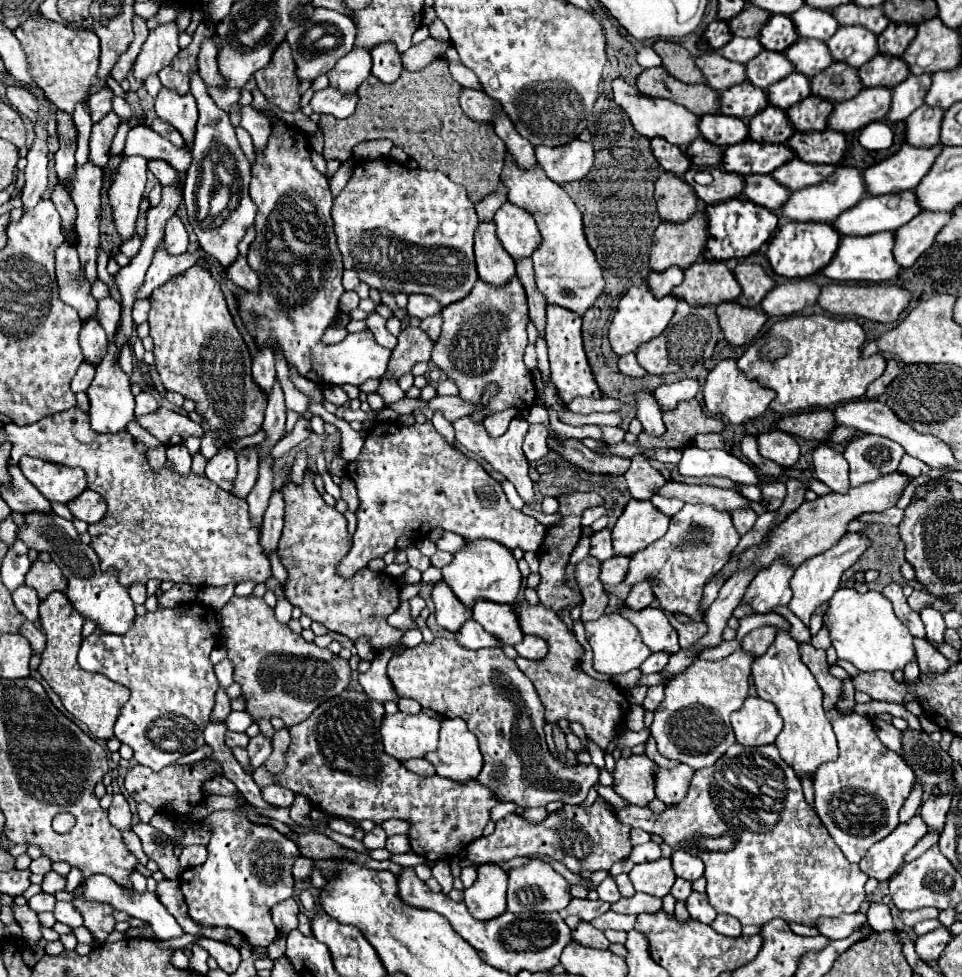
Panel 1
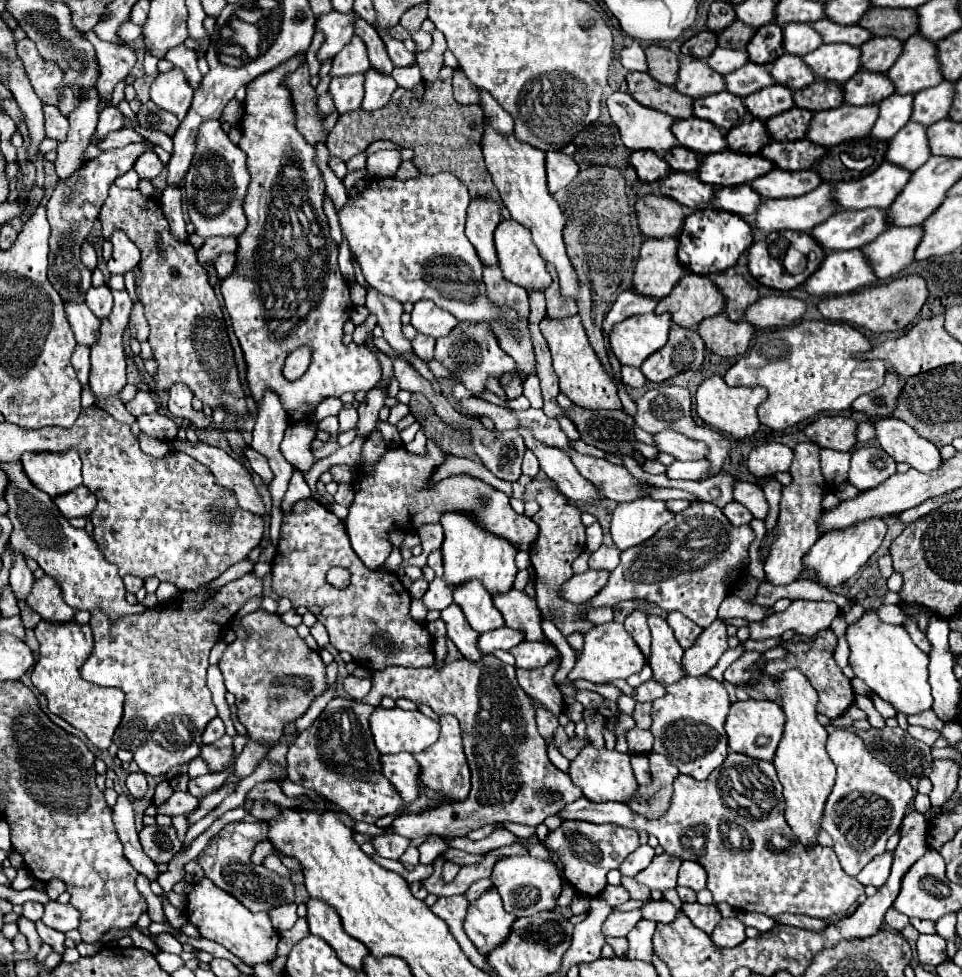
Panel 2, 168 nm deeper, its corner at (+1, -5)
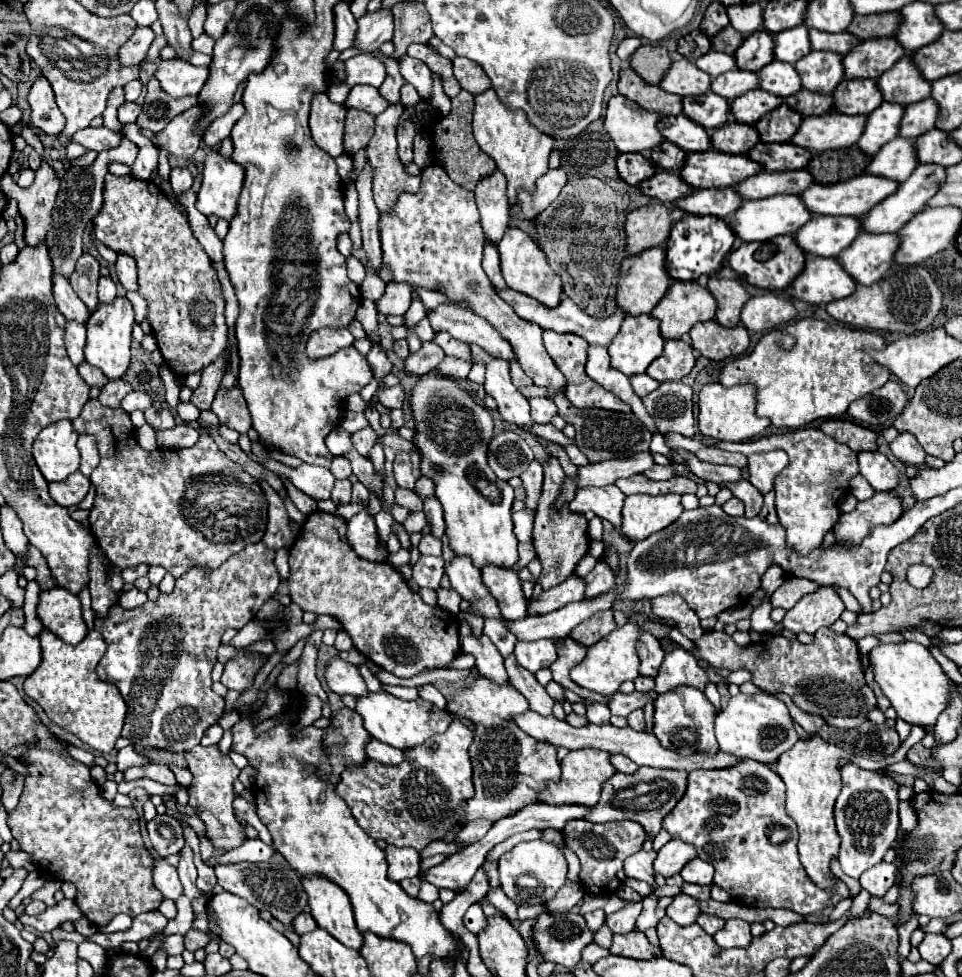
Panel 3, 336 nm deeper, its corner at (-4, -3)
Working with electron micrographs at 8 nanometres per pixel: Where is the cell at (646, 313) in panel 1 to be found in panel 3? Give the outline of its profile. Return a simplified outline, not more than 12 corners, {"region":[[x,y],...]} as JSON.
{"region":[[626,316],[608,346],[612,366],[642,374],[662,354],[660,322]]}

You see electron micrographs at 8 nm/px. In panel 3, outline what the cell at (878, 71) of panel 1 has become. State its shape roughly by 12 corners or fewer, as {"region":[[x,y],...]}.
{"region":[[844,80],[834,106],[870,114],[884,98],[876,80]]}

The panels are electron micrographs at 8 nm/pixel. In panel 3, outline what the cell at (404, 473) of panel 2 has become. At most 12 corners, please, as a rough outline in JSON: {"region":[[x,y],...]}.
{"region":[[368,508],[348,520],[348,542],[360,558],[386,562]]}

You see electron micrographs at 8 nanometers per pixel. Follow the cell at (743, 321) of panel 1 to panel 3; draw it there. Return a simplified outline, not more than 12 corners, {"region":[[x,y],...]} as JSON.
{"region":[[716,320],[690,330],[692,346],[710,360],[740,356],[750,346],[744,326]]}

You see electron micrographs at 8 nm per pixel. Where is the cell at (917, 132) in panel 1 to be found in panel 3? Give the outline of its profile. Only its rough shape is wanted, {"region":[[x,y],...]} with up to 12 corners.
{"region":[[896,136],[866,172],[904,182],[920,162],[916,140]]}

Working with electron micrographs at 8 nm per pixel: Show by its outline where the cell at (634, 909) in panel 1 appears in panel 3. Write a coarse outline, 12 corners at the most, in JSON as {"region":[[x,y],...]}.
{"region":[[678,894],[666,916],[688,926],[700,914],[698,900]]}

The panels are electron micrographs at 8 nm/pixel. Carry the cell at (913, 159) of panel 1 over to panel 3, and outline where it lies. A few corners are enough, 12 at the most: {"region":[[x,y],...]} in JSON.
{"region":[[862,174],[812,184],[800,198],[814,214],[864,216],[898,188]]}

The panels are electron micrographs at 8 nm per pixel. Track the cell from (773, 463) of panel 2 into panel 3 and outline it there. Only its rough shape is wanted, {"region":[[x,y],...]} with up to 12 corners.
{"region":[[784,450],[748,456],[750,482],[770,492],[774,478],[788,466]]}

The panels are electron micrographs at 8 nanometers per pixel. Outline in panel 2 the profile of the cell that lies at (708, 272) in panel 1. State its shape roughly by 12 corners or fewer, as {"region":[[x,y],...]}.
{"region":[[685,274],[655,314],[695,328],[725,298],[707,276]]}

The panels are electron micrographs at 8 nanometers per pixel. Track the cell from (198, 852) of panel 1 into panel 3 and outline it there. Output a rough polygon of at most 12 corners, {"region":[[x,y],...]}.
{"region":[[252,862],[216,864],[218,884],[270,910],[300,938],[292,918],[306,892],[296,870]]}

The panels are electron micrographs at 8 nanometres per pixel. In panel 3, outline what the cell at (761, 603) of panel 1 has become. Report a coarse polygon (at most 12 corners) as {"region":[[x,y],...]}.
{"region":[[816,428],[728,452],[786,450],[774,480],[786,546],[806,556],[840,516],[856,452]]}

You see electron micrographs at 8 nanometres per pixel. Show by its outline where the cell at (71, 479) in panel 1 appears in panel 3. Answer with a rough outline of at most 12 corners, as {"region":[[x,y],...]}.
{"region":[[68,420],[32,444],[42,476],[62,482],[80,468],[78,434]]}

